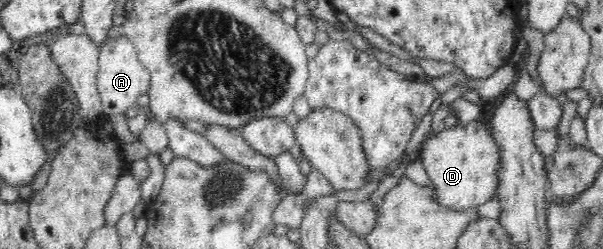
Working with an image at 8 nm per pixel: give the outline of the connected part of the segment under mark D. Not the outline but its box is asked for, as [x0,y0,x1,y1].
[417,120,499,210]

